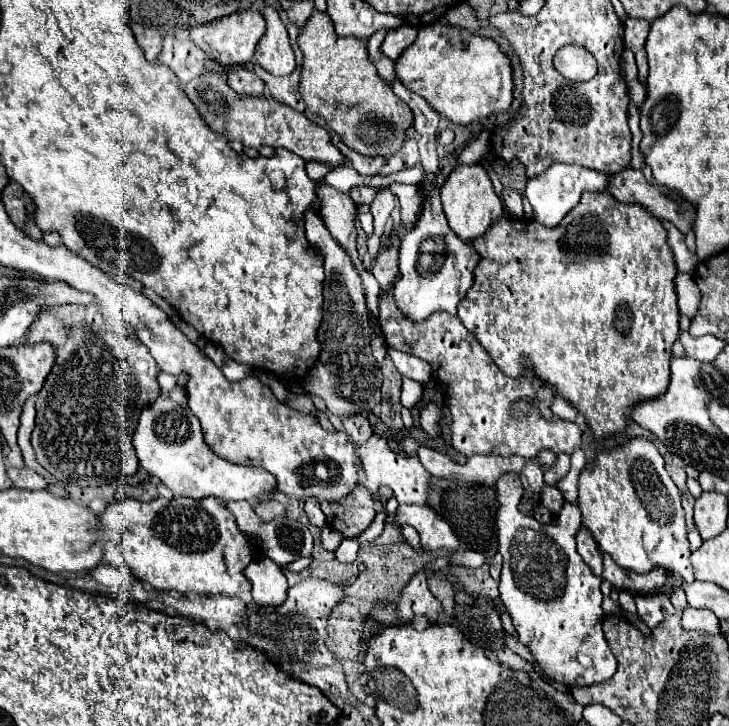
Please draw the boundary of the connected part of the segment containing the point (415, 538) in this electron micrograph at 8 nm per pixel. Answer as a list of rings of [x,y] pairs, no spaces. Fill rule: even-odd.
[[[403,524],[401,528],[403,528],[403,536],[407,538],[407,542],[411,542],[415,550],[419,550],[419,552],[423,552],[423,546],[419,544],[419,534],[417,534],[417,530],[415,530],[413,526],[409,526],[409,524]]]

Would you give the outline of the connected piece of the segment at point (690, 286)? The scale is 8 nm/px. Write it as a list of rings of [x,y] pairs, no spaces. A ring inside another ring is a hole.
[[[679,272],[675,278],[675,286],[677,286],[681,314],[693,318],[697,314],[699,302],[701,302],[701,294],[699,294],[699,288],[697,288],[693,276]]]

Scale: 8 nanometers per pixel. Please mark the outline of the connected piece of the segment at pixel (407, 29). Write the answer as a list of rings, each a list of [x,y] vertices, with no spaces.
[[[403,24],[403,26],[395,28],[395,30],[389,30],[389,34],[387,34],[381,50],[383,50],[383,54],[389,56],[391,60],[397,60],[397,58],[403,54],[403,50],[405,50],[407,46],[411,46],[411,42],[413,42],[415,38],[417,38],[417,28],[411,26],[411,24]]]

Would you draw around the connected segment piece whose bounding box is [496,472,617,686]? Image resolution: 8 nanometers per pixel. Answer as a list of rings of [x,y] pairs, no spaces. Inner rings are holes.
[[[509,472],[499,478],[496,483],[499,507],[497,510],[498,553],[503,556],[503,570],[499,582],[499,594],[505,608],[511,614],[513,626],[519,634],[519,642],[525,644],[545,674],[565,686],[591,686],[609,680],[617,670],[617,658],[607,646],[603,636],[603,594],[599,590],[601,580],[589,570],[575,548],[575,534],[581,528],[581,510],[569,502],[565,502],[559,512],[557,526],[545,524],[541,526],[537,520],[525,518],[517,510],[517,504],[523,494],[523,486],[517,472]]]

